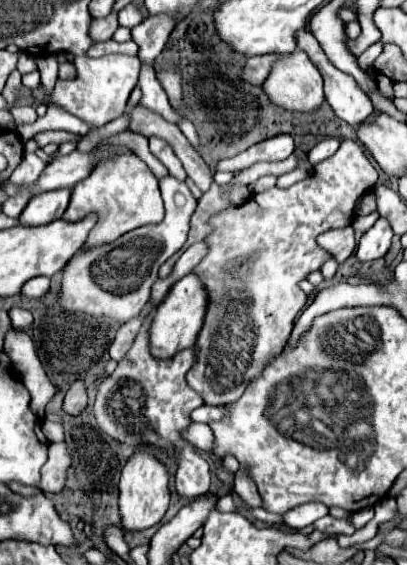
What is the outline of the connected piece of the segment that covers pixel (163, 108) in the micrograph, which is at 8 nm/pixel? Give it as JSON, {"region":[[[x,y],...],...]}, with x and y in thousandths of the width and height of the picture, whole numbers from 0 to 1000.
{"region":[[[349,115],[349,126],[344,126],[344,143],[339,143],[344,158],[349,158],[349,175],[344,175],[344,186],[408,207],[413,218],[428,218],[437,221],[452,207],[442,200],[432,200],[418,182],[413,182],[413,172],[408,172],[408,161],[398,158],[398,150],[388,147],[383,133],[378,133],[378,122],[373,119],[359,119]]]}

